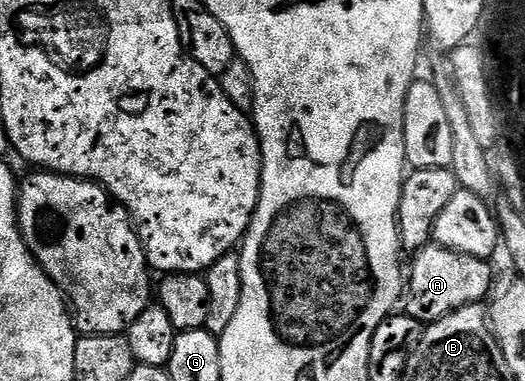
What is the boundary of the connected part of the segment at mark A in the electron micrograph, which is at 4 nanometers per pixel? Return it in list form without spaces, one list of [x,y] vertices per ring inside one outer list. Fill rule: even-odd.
[[[433,241],[413,252],[411,259],[414,260],[408,263],[408,278],[404,283],[404,311],[420,325],[434,323],[460,307],[481,304],[496,282],[496,271],[487,260],[439,247]]]

